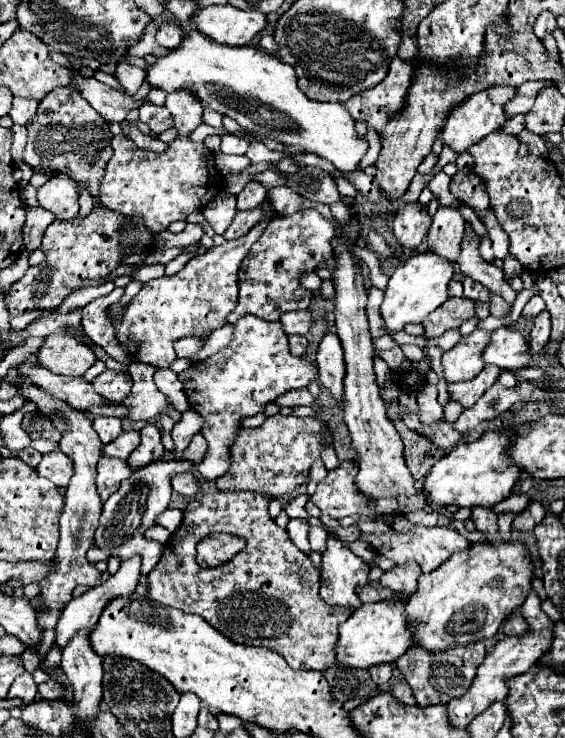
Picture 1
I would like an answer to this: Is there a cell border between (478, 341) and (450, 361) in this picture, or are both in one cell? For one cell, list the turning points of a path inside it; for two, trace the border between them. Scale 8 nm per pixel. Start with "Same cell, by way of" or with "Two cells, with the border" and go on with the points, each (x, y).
Same cell, by way of (475, 349)

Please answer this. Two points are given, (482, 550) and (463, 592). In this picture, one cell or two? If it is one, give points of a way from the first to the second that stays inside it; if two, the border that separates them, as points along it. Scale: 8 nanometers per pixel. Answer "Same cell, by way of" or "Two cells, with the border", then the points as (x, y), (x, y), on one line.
Same cell, by way of (471, 592)

